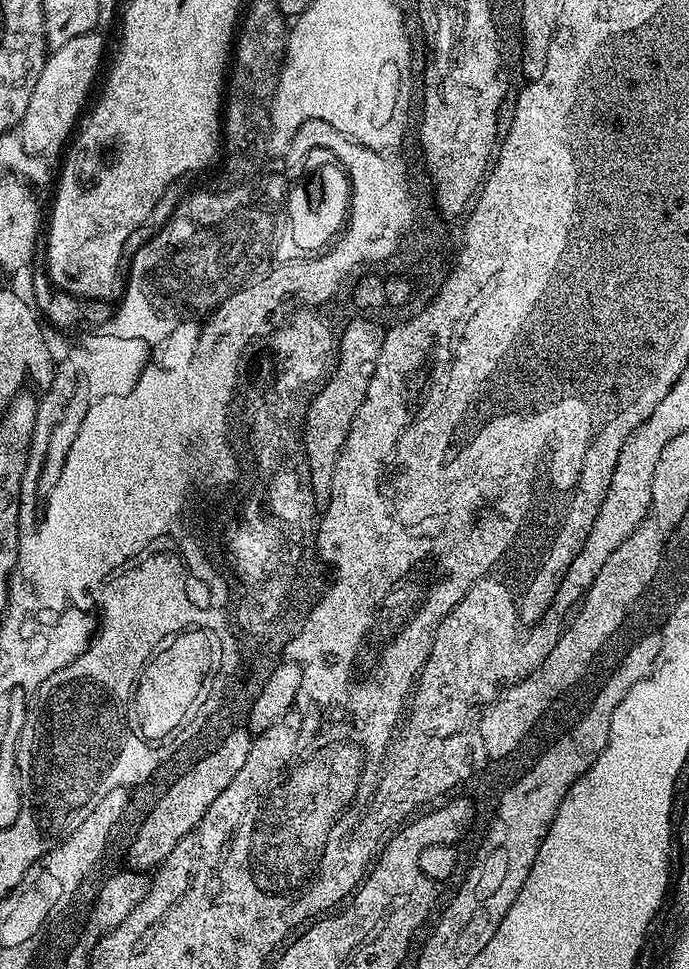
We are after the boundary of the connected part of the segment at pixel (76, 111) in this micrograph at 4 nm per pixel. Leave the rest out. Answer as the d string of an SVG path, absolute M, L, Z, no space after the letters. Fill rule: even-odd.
M99 31L78 34L78 38L70 38L66 46L55 49L45 59L42 74L38 74L38 86L34 86L34 94L30 94L30 106L26 106L26 114L18 125L29 154L47 157L47 152L54 151L64 139L67 141L73 135L81 119L80 107L96 80L96 71L104 56L104 40L100 35Z

